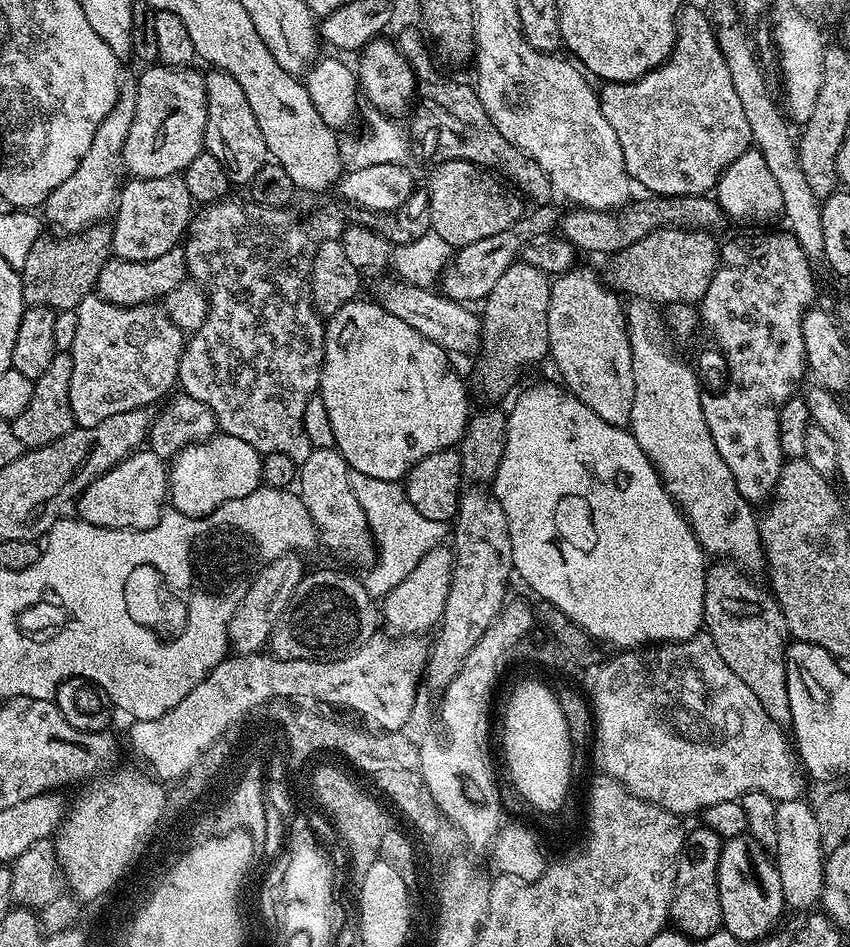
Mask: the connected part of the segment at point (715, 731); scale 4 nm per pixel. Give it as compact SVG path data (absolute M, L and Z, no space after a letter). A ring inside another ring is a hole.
M697 634L689 640L661 642L643 650L624 650L613 656L616 656L613 660L604 660L595 669L596 681L592 684L592 692L590 691L594 713L594 753L596 752L596 760L600 763L599 771L603 775L622 782L622 786L626 786L626 790L630 790L638 798L662 806L681 818L688 818L691 812L703 813L705 808L718 802L739 800L748 792L764 792L777 802L801 799L803 792L800 791L804 788L805 777L802 775L797 753L790 743L789 733L778 722L774 722L774 718L770 718L766 710L762 710L762 702L758 702L758 698L750 691L750 686L746 686L746 682L742 682L742 678L738 678L738 674L730 670L728 663L722 659L722 654L718 654L718 646L714 646L707 634Z

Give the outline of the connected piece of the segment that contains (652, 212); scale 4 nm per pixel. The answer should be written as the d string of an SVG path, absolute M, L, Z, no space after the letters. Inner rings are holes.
M711 195L703 196L657 196L637 199L615 212L599 212L593 208L577 207L559 217L558 232L581 253L608 252L615 254L626 246L638 242L647 232L656 228L703 228L716 230L722 219L722 211Z

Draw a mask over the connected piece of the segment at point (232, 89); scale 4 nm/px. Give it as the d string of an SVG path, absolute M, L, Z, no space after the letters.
M212 70L204 77L206 86L206 130L204 146L206 151L214 154L218 162L224 164L231 183L251 185L252 179L259 174L270 157L266 138L262 138L262 130L258 130L258 121L254 119L254 110L250 110L250 102L246 102L246 94L242 86L230 74Z

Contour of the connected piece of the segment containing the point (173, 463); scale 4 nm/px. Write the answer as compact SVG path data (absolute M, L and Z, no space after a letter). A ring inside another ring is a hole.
M223 434L186 446L170 460L168 490L171 507L187 516L209 516L226 502L244 500L246 494L254 494L254 490L261 487L261 459L261 453L256 452L250 442Z

